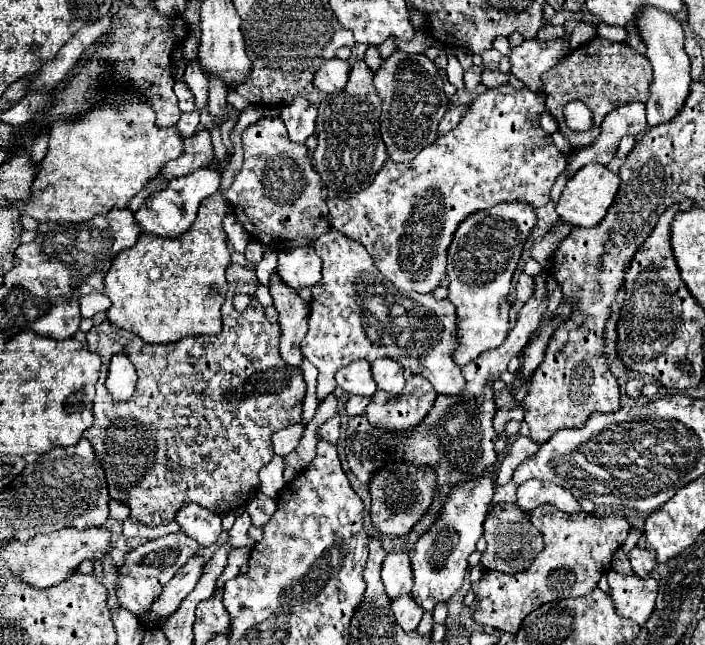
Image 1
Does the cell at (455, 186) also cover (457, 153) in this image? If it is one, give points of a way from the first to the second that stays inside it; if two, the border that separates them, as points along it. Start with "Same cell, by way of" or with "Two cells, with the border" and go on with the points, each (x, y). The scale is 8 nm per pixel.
Same cell, by way of (458, 187)

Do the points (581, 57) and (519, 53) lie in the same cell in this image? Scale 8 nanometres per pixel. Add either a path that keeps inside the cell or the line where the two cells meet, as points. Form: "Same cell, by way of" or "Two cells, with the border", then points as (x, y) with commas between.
Two cells, with the border (544, 97), (545, 92), (543, 89), (542, 81), (540, 80), (541, 75), (543, 75), (544, 72), (548, 72), (548, 70), (555, 68), (571, 52)

